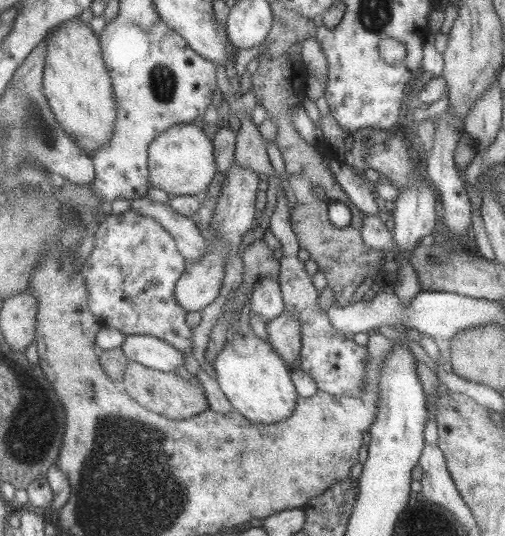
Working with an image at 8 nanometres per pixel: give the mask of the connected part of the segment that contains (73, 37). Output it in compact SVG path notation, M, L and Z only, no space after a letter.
M78 16L54 27L49 36L42 72L45 100L63 132L91 156L109 142L115 123L112 82L101 56L99 39Z

